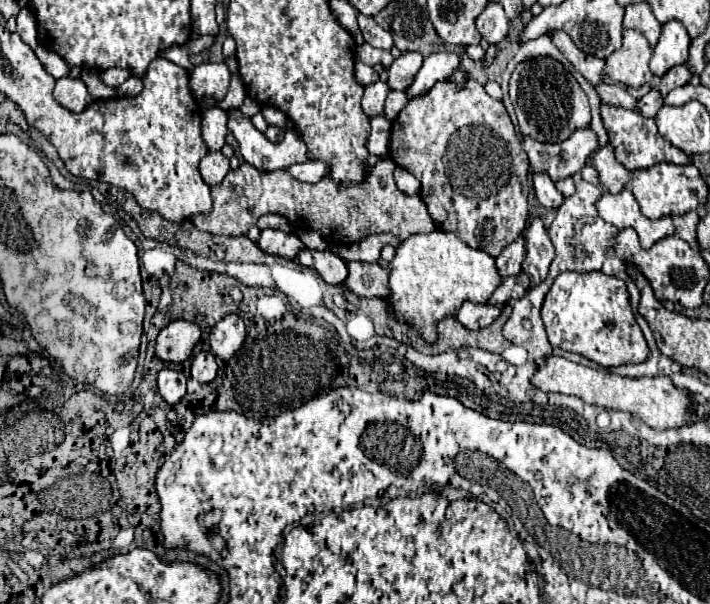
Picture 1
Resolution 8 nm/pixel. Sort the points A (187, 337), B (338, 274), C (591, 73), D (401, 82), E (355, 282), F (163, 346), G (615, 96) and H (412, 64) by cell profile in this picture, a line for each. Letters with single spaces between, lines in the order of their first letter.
A F
B
C
D H
E
G

